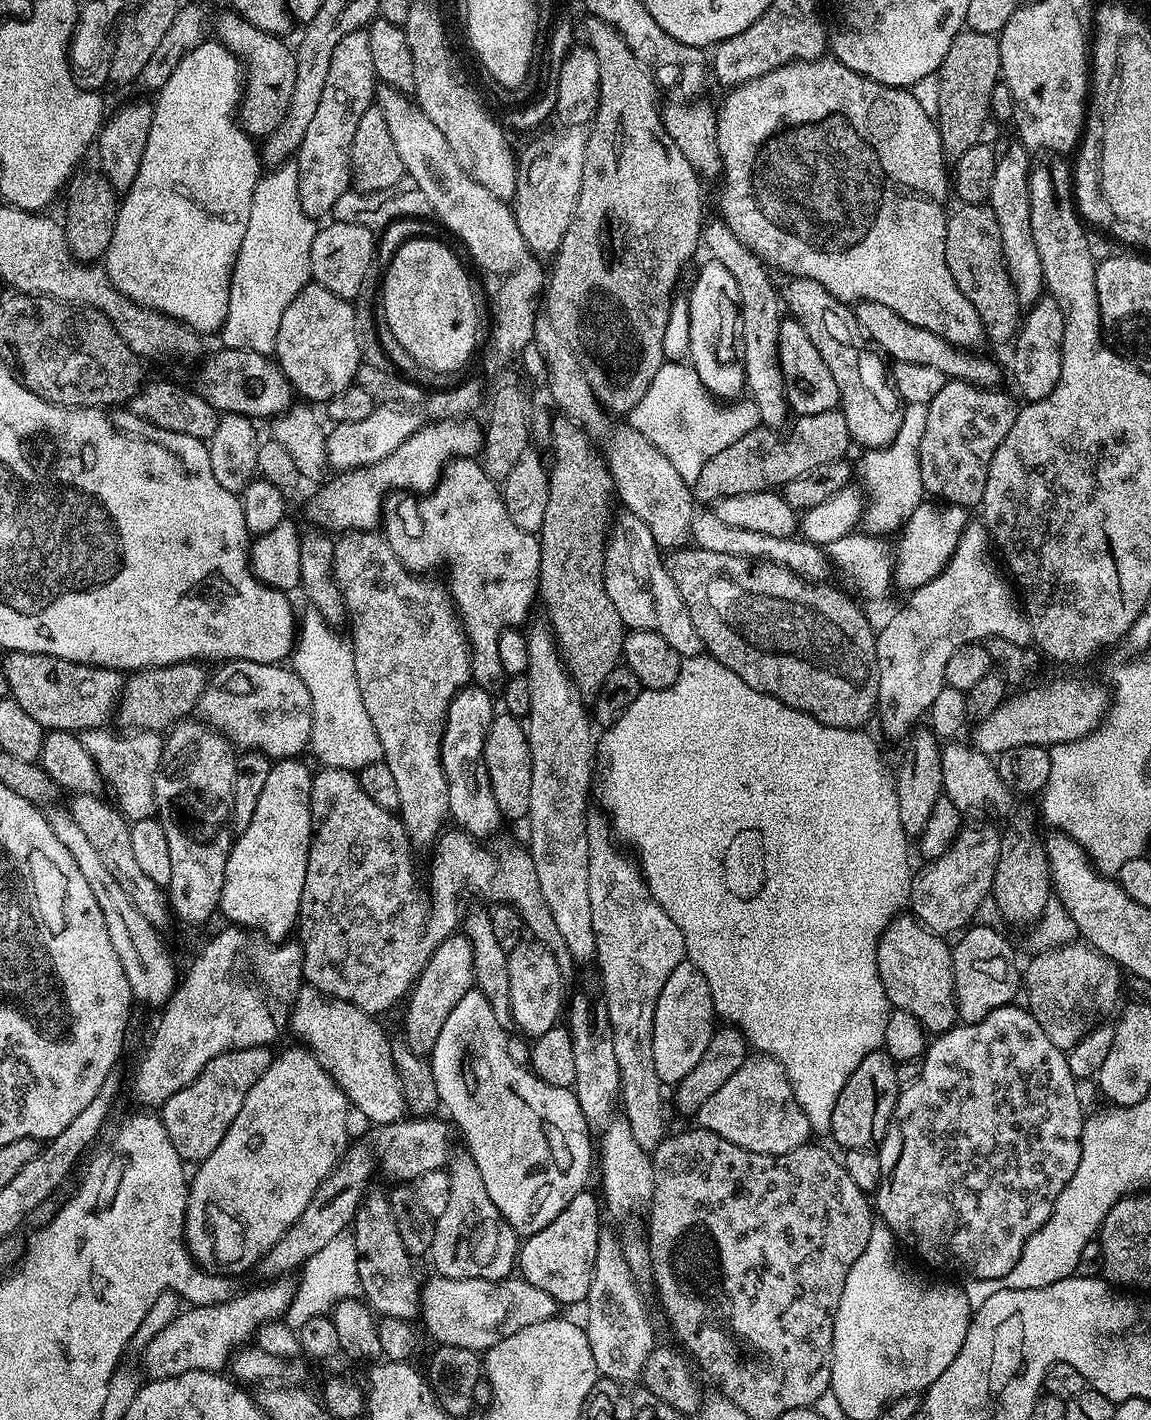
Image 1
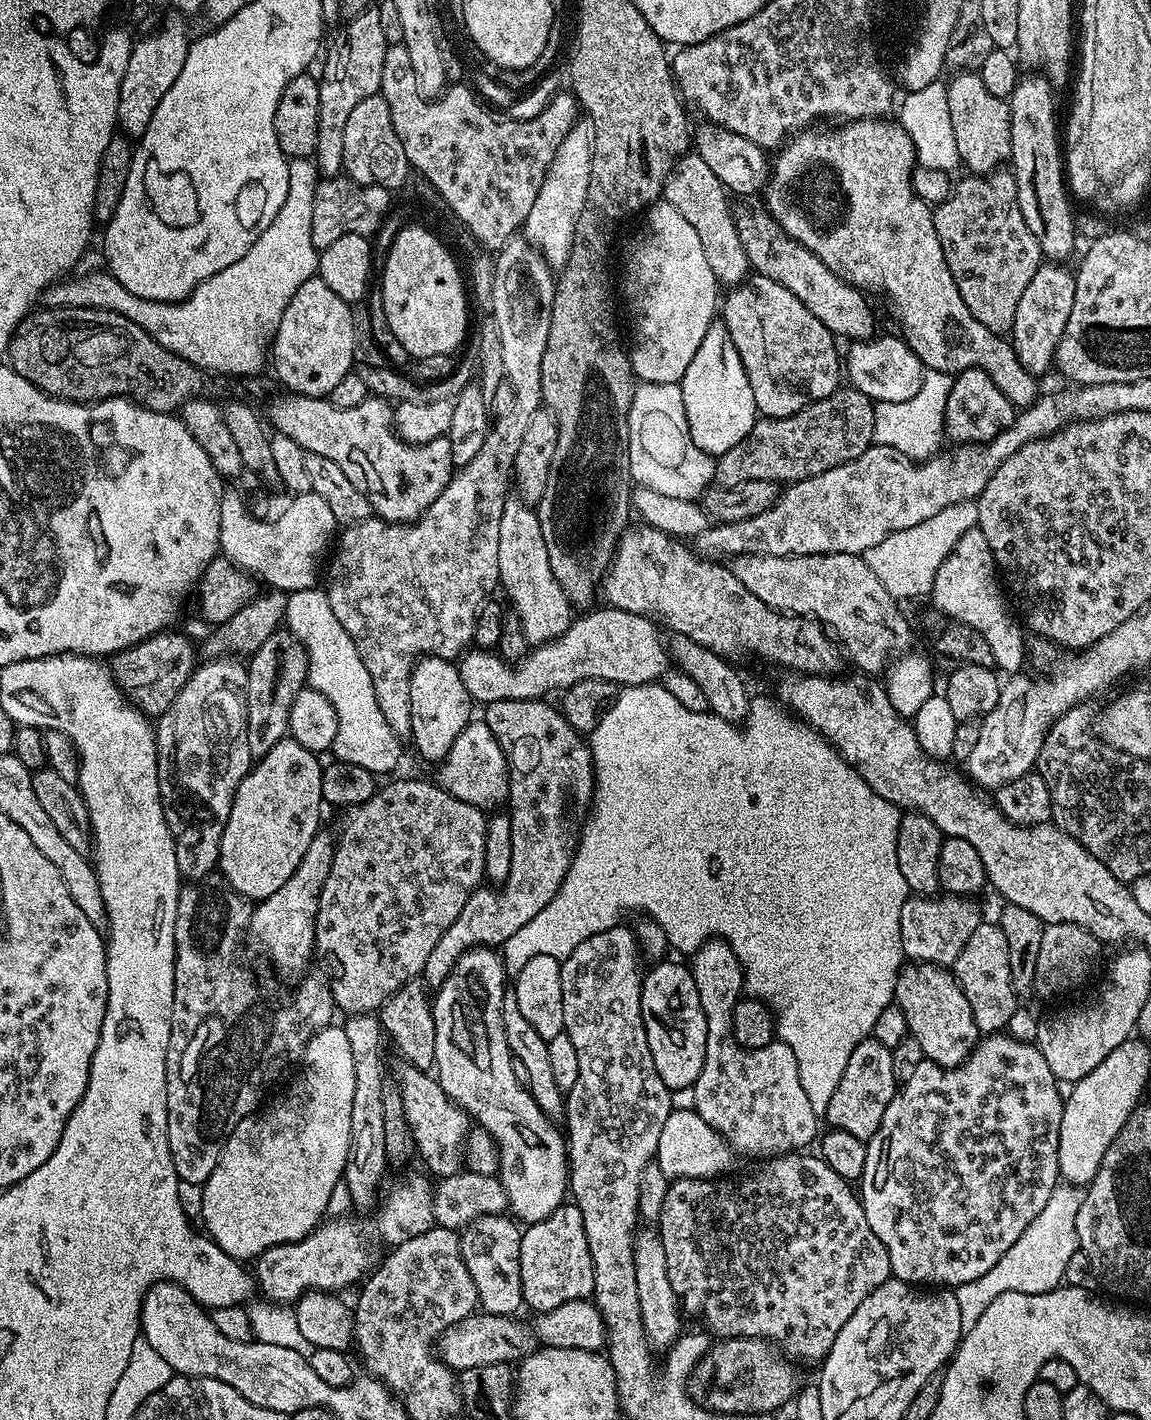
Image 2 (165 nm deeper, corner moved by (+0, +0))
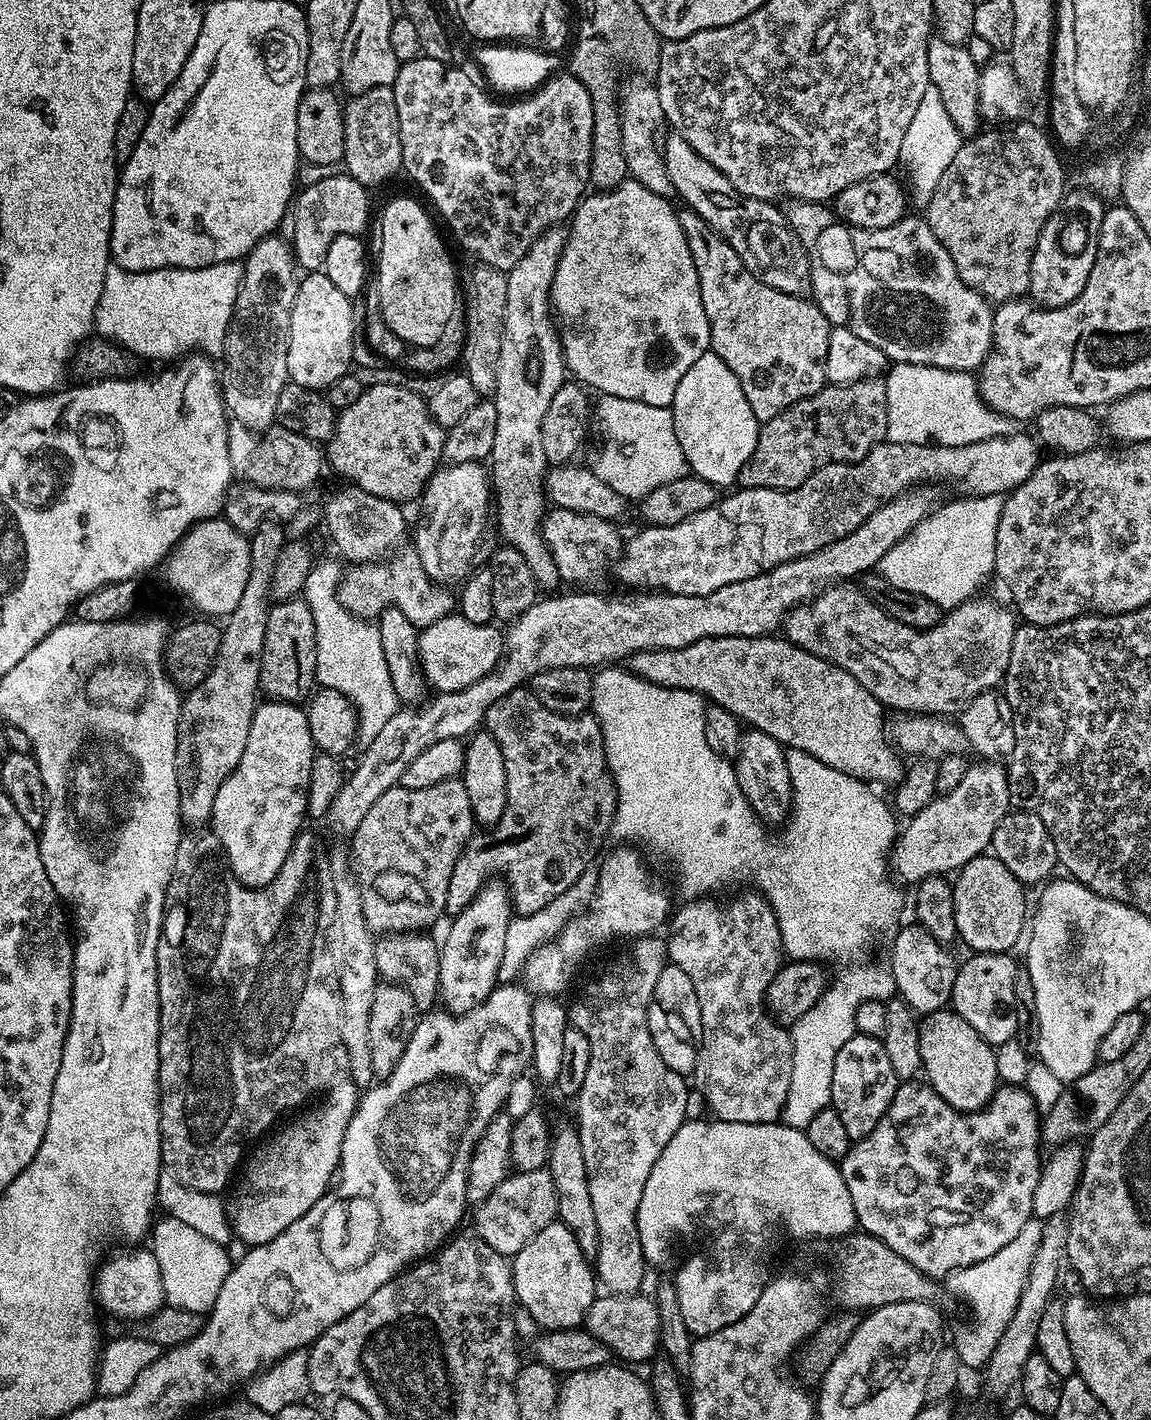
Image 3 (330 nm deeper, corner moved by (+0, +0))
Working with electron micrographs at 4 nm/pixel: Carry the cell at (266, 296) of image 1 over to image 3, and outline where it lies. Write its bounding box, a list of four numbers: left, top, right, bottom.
[95,260,243,362]

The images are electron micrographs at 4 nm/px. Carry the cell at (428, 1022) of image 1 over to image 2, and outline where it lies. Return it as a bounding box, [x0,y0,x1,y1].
[422,699,596,990]

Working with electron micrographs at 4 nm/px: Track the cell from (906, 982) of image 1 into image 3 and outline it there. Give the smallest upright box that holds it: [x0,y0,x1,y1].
[918,1010,999,1112]

